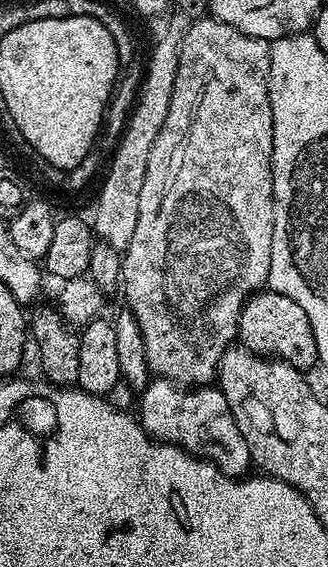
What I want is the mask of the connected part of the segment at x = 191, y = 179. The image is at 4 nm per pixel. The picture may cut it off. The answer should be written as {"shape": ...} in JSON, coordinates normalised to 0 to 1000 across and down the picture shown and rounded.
{"shape":[[[607,28],[573,49],[573,56],[555,72],[555,83],[543,93],[543,118],[537,120],[537,145],[524,155],[524,176],[512,183],[512,201],[476,247],[463,254],[463,268],[451,268],[451,296],[439,303],[439,332],[427,332],[427,381],[415,381],[415,409],[402,416],[402,430],[378,443],[372,459],[372,487],[366,492],[369,517],[384,517],[381,538],[409,554],[436,589],[439,614],[445,616],[448,642],[454,658],[488,667],[515,667],[518,672],[546,675],[570,684],[601,684],[625,681],[655,672],[665,656],[665,640],[677,624],[707,610],[726,594],[726,559],[738,549],[738,538],[750,534],[765,519],[796,513],[814,503],[811,489],[823,478],[823,453],[829,451],[829,402],[835,400],[835,305],[823,295],[829,282],[829,190],[823,189],[823,157],[811,143],[823,132],[823,76],[802,67],[771,67],[720,49],[707,42],[683,42],[671,35],[637,28]]]}

